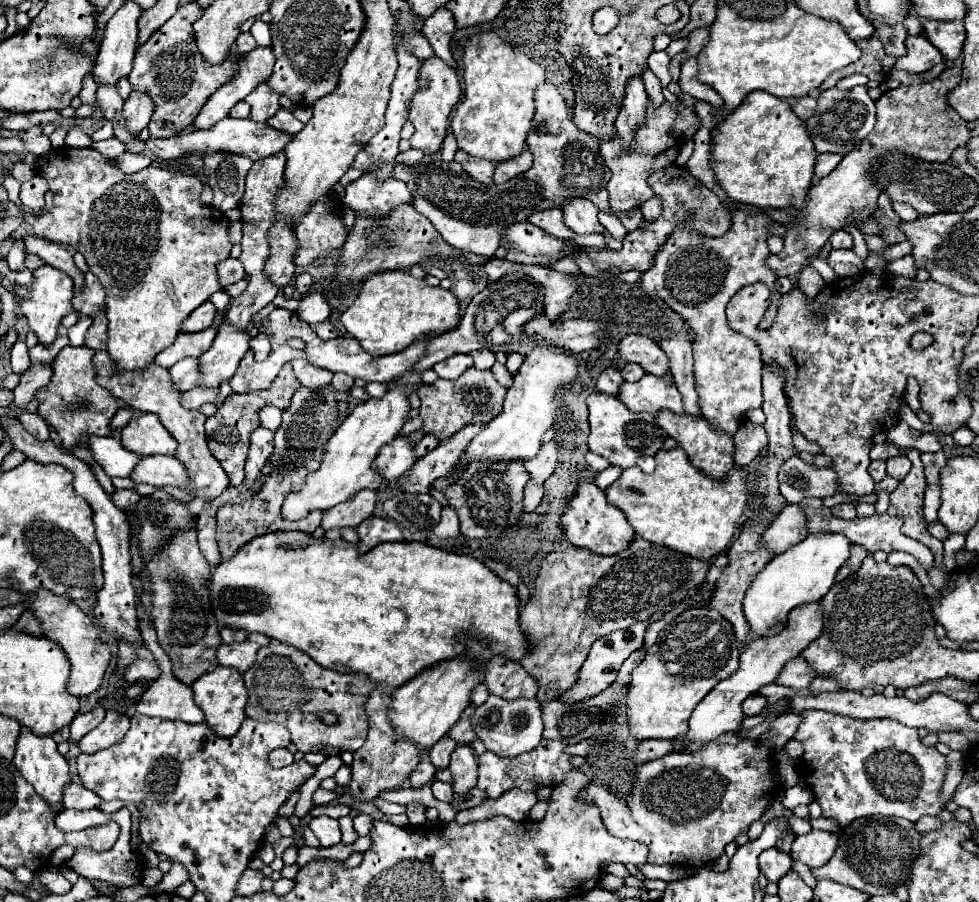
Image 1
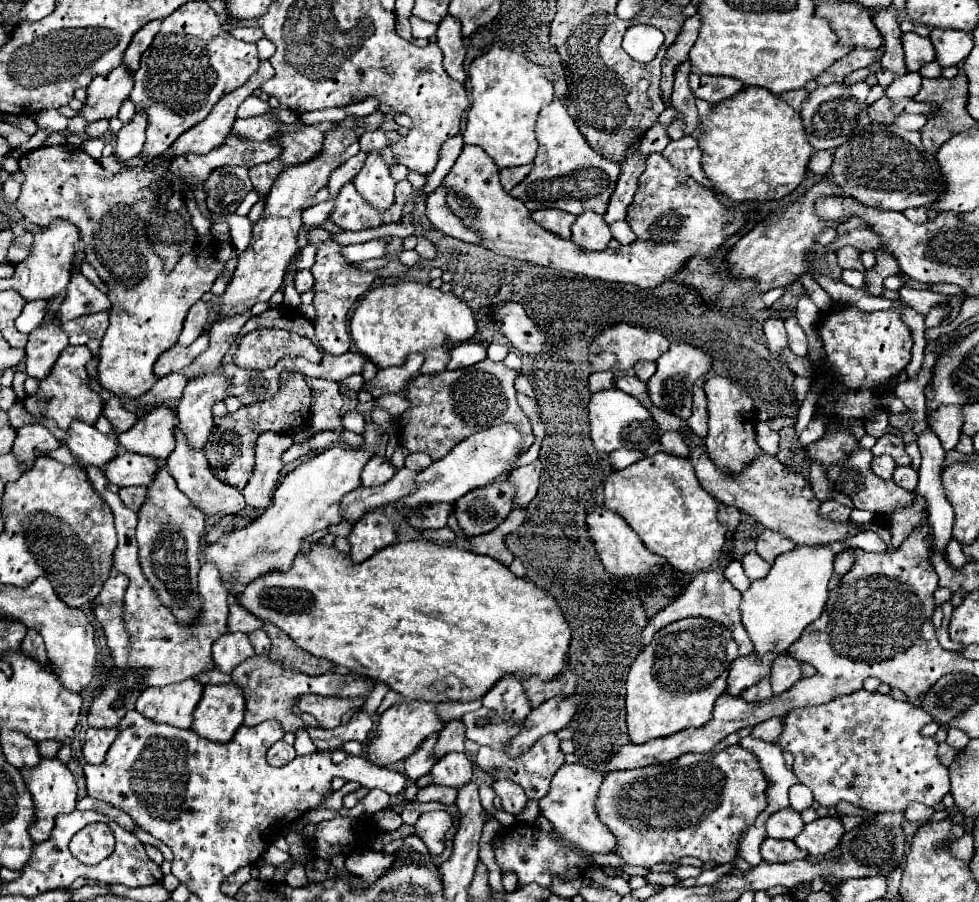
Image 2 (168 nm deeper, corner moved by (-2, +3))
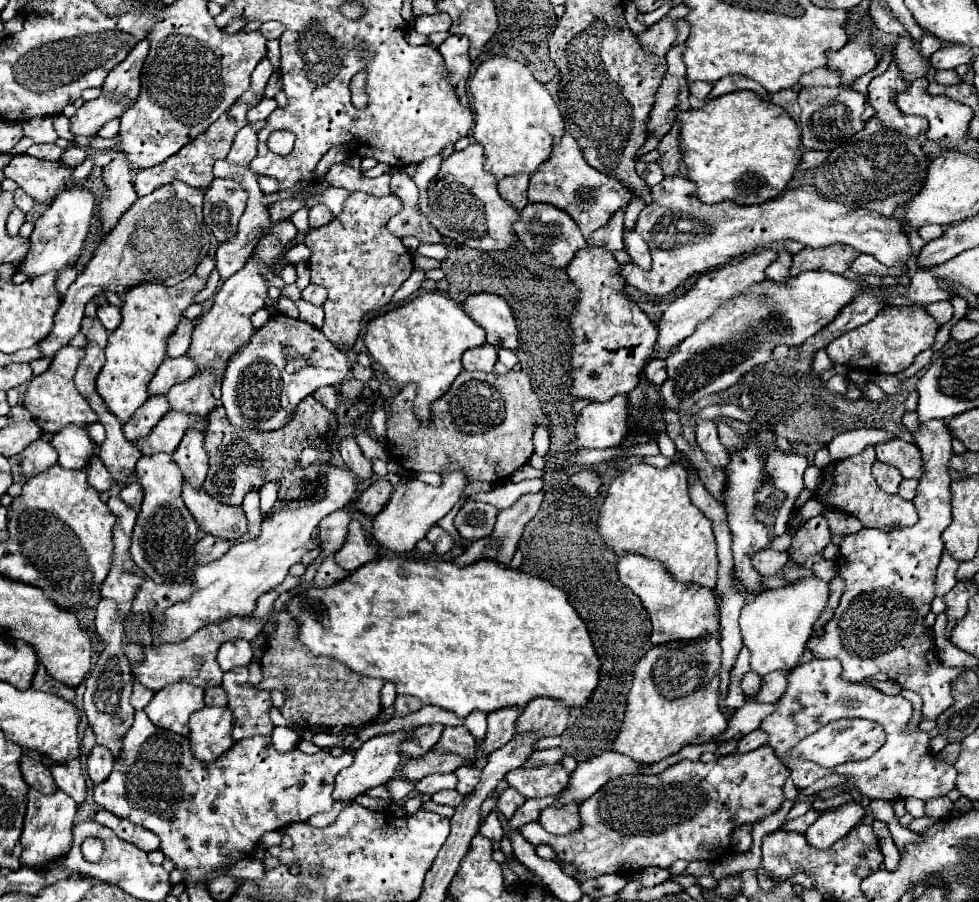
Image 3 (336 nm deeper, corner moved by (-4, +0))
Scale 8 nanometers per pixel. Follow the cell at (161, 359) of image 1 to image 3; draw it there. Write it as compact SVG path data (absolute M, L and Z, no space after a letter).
M180 356L180 358L166 358L156 376L152 378L150 386L148 386L148 394L156 396L156 394L166 394L174 384L186 382L186 378L192 378L192 374L196 374L196 364L192 358L188 356Z

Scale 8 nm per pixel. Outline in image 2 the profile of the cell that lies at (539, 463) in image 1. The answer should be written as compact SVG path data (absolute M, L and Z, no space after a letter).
M536 463L518 467L510 473L510 481L518 485L518 495L514 497L514 507L526 507L534 499L534 495L538 491L538 479L540 479L540 469L536 467Z

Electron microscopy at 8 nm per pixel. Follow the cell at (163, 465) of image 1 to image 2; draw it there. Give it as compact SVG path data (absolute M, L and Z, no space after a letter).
M124 451L122 455L118 455L118 459L112 459L106 465L106 477L110 483L116 483L118 487L130 485L148 487L154 481L154 475L158 473L160 467L164 467L164 463L158 459Z

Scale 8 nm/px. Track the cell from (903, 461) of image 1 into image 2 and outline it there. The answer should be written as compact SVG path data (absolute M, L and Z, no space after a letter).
M908 465L908 467L896 467L896 469L894 469L892 479L894 479L894 483L896 483L896 485L900 485L902 489L912 491L912 489L916 489L918 473L916 473L916 469L912 469L910 465Z

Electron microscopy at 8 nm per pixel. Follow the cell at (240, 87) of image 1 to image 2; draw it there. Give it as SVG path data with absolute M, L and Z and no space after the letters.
M260 61L260 69L240 87L240 89L236 89L236 91L232 91L230 95L224 95L216 105L214 105L214 109L210 111L210 115L202 121L202 123L198 123L198 125L194 125L190 131L186 131L186 135L182 135L176 143L174 143L174 147L170 147L170 151L166 151L166 159L172 159L174 155L184 155L184 153L208 153L208 151L212 151L214 147L218 147L218 145L222 145L224 143L224 137L230 133L230 129L232 129L232 125L234 125L234 121L236 121L236 109L238 109L238 105L246 99L246 97L250 97L264 81L268 81L270 77L274 75L274 69L272 69L272 65L268 63L268 61Z

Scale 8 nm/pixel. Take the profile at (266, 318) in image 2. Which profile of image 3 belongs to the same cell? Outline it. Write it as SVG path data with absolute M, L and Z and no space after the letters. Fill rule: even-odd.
M274 314L266 326L254 332L250 344L230 358L222 382L222 406L234 426L272 432L292 420L296 406L306 396L316 392L320 386L340 384L346 376L350 376L350 360L346 354L336 350L318 328L284 314ZM286 350L290 350L290 354L286 354ZM296 354L304 356L308 364L302 366L300 372L288 374L284 366L290 356Z

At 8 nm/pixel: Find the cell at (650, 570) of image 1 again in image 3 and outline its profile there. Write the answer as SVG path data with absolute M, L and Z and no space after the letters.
M534 698L516 720L516 734L534 732L540 738L560 736L568 722L568 710L552 698Z

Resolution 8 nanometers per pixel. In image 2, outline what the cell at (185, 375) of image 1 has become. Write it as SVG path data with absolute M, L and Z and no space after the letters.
M180 371L170 373L166 377L160 377L150 391L146 391L142 397L138 397L138 405L148 407L152 403L160 403L166 399L180 399L184 387L186 387L186 377Z

